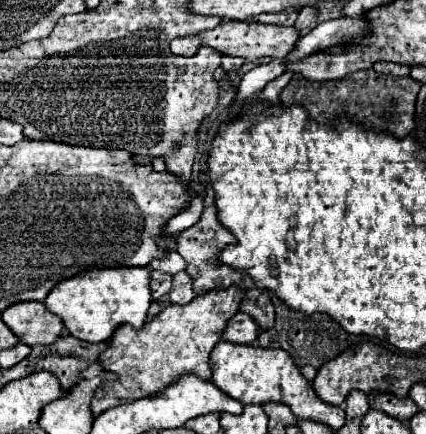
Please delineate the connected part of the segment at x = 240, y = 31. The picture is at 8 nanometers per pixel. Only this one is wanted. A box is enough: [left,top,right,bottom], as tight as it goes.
[171,20,301,62]

